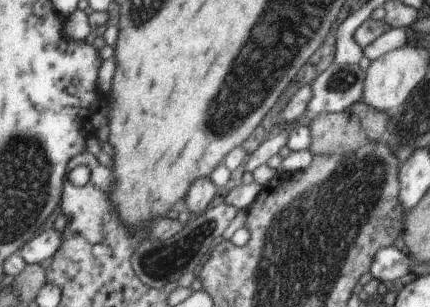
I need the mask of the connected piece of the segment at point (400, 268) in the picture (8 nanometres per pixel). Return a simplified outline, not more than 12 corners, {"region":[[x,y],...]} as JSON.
{"region":[[386,247],[374,255],[371,274],[384,282],[407,281],[413,259]]}

